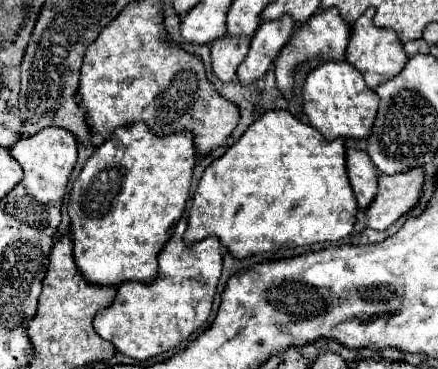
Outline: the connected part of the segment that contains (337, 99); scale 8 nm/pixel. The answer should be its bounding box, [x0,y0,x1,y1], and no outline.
[303,61,379,139]

